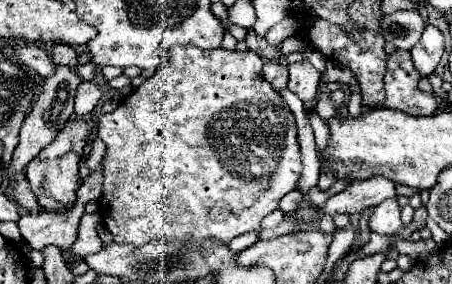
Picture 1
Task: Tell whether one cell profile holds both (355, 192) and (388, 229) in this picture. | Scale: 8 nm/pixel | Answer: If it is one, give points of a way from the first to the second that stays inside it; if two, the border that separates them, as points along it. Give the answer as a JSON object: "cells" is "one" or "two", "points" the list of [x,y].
{"cells":"two","points":[[374,208],[376,208],[376,205],[380,205],[380,203],[382,203],[382,201],[385,201],[386,199],[396,198]]}

